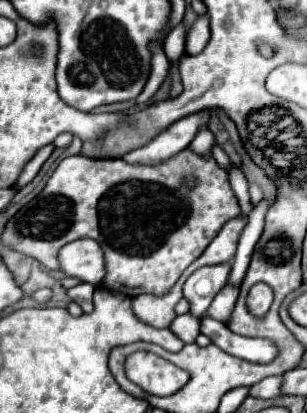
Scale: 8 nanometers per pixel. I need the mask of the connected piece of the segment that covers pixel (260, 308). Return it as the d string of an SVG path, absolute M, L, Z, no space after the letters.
M262 282L256 284L254 288L250 288L250 294L246 298L248 312L252 316L256 316L256 318L264 318L266 312L268 312L268 308L270 308L270 304L272 304L272 298L274 298L274 294L272 294L270 286L266 286Z

